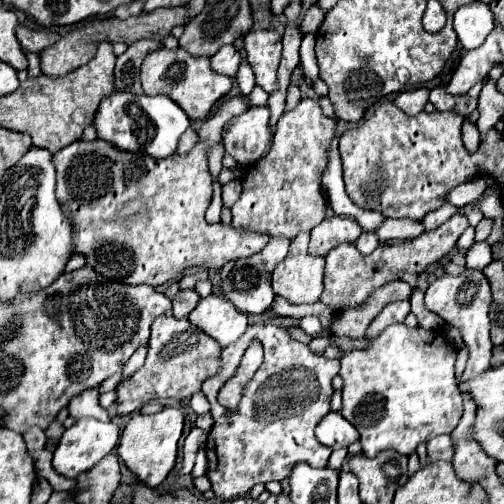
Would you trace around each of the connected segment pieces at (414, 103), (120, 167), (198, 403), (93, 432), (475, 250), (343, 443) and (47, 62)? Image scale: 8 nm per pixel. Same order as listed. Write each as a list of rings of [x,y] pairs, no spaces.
[[[414,88],[414,90],[400,92],[394,100],[394,104],[402,112],[406,112],[408,116],[414,116],[416,112],[422,112],[426,102],[428,102],[428,88]]]
[[[248,96],[226,100],[198,130],[200,142],[182,156],[154,160],[122,152],[102,140],[78,140],[56,152],[56,198],[74,226],[76,252],[82,252],[88,264],[110,280],[150,286],[162,286],[196,268],[222,268],[230,260],[260,252],[270,236],[232,224],[208,224],[204,218],[214,192],[206,150],[222,140],[224,124],[248,108]]]
[[[196,392],[192,398],[190,398],[190,406],[196,414],[206,414],[210,410],[210,404],[206,400],[206,396],[202,392]]]
[[[80,418],[76,420],[74,426],[70,426],[62,434],[54,450],[52,466],[64,478],[78,478],[82,472],[90,470],[94,464],[98,464],[98,460],[102,460],[106,454],[112,452],[112,448],[118,444],[118,436],[120,436],[120,428],[114,422],[98,422],[94,418]]]
[[[484,240],[484,242],[476,242],[468,252],[466,252],[466,266],[470,268],[478,268],[484,270],[486,264],[492,262],[492,246]]]
[[[330,410],[316,426],[316,438],[330,448],[346,448],[358,440],[358,430],[340,412]]]
[[[176,6],[176,8],[156,8],[152,12],[142,12],[140,16],[132,16],[128,20],[118,20],[118,18],[106,18],[106,20],[90,20],[84,22],[80,28],[70,30],[66,36],[62,36],[56,44],[48,46],[42,54],[42,72],[46,76],[64,76],[80,66],[84,66],[98,48],[98,42],[106,40],[106,42],[124,42],[124,44],[132,44],[136,40],[142,38],[154,38],[154,40],[164,40],[166,36],[170,36],[170,30],[174,26],[182,26],[188,22],[188,6]]]

